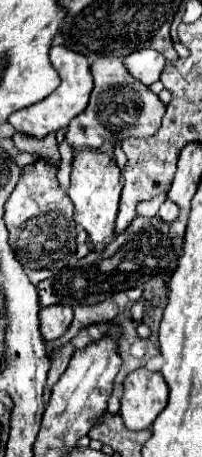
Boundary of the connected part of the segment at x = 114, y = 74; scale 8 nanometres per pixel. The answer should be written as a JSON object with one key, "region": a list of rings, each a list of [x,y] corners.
{"region":[[[104,56],[92,62],[92,76],[94,76],[94,90],[90,94],[90,102],[82,114],[78,114],[68,124],[66,140],[74,148],[100,148],[106,140],[118,140],[136,136],[136,138],[150,138],[158,128],[164,116],[166,106],[158,100],[156,94],[150,92],[148,86],[136,82],[122,66],[120,58]]]}

